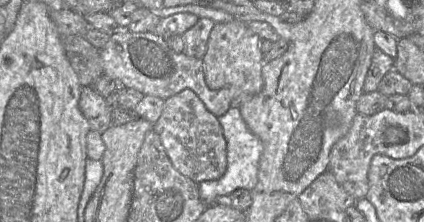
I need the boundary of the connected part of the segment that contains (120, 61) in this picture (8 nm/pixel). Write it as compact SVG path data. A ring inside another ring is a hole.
M122 28L113 33L100 50L103 73L120 84L120 87L134 88L144 95L163 100L182 90L192 90L207 110L216 117L224 115L231 107L231 92L228 87L210 89L205 82L203 60L174 52L167 42L154 32L132 33Z

